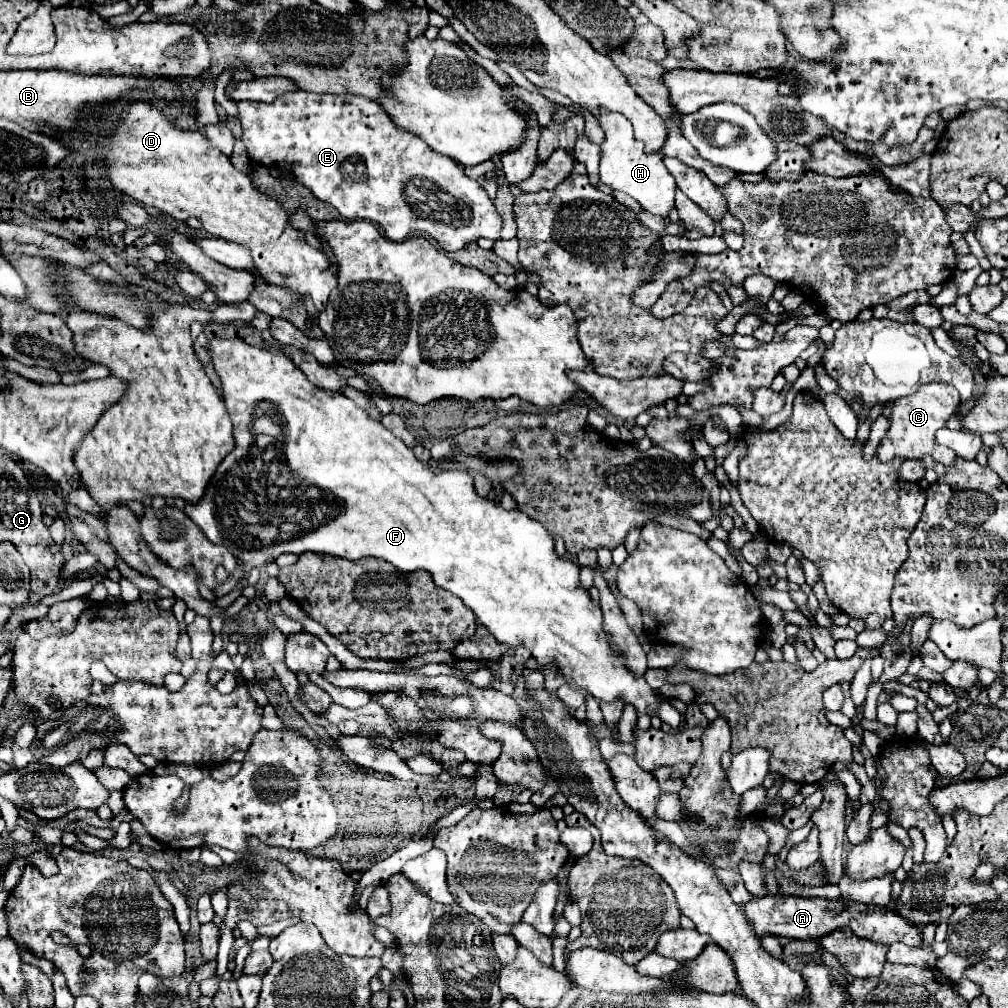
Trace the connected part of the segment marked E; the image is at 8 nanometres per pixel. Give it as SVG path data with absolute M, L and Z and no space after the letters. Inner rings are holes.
M293 91L273 103L239 101L239 121L249 157L265 167L289 173L299 185L305 185L315 199L333 205L345 219L365 219L383 229L391 241L403 241L411 231L425 231L445 251L457 251L463 245L487 237L497 241L501 215L497 213L487 191L469 179L455 161L433 153L419 137L403 133L391 125L391 119L367 97L327 95L311 91Z

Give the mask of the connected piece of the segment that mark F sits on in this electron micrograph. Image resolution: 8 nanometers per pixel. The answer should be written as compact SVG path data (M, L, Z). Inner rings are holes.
M211 339L209 345L207 345L207 349L211 351L211 363L215 367L215 373L217 373L219 381L221 381L221 389L223 389L227 411L229 411L231 421L233 421L233 437L235 437L235 449L219 463L219 467L217 467L215 475L211 477L211 481L209 481L207 491L203 493L203 497L197 503L185 503L185 513L201 527L201 531L209 537L211 543L229 547L235 553L235 557L241 559L245 563L245 567L249 567L249 569L251 567L259 567L259 565L267 563L269 559L277 559L281 553L297 553L297 555L301 555L301 553L307 553L307 551L321 553L321 555L333 555L333 557L347 557L351 561L357 561L357 559L363 559L363 557L377 557L377 559L393 563L401 571L425 569L425 571L431 573L435 585L439 585L441 589L453 593L467 607L471 607L473 613L477 615L477 621L481 625L485 625L495 635L495 639L499 643L505 643L509 647L517 647L517 645L531 647L533 658L537 659L539 665L557 663L557 667L563 671L563 675L565 675L567 681L575 683L577 687L587 689L597 699L613 701L615 697L621 695L627 703L633 703L637 707L637 711L645 711L649 715L659 715L661 721L669 723L671 727L679 725L679 711L675 707L671 707L667 701L659 703L659 699L655 697L655 691L645 683L645 679L635 681L635 677L627 671L627 667L623 665L623 655L619 655L619 653L615 653L615 651L609 649L609 637L601 629L601 623L603 623L601 607L593 605L589 593L579 587L579 567L575 563L571 563L569 559L559 559L555 555L555 551L553 551L555 541L553 541L553 537L547 533L547 529L539 521L535 521L535 519L531 519L525 513L519 513L515 509L513 511L505 511L497 501L479 497L475 493L475 489L473 489L473 477L469 475L467 469L445 469L441 473L435 473L435 471L423 467L419 463L419 459L415 457L415 453L401 439L397 439L391 431L387 431L379 421L373 421L361 407L357 407L345 395L335 393L335 391L327 391L327 389L321 389L321 387L313 385L285 355L251 347L245 341L241 341L241 339L233 339L233 341ZM263 413L265 415L273 415L271 419L277 419L277 423L283 425L281 427L281 433L285 437L283 443L281 443L281 449L283 449L283 459L281 461L283 461L283 465L277 465L279 471L273 471L273 467L265 467L267 471L263 471L263 467L259 463L253 463L255 449L257 449L255 433L253 433L253 423L255 423L255 417L263 415Z

